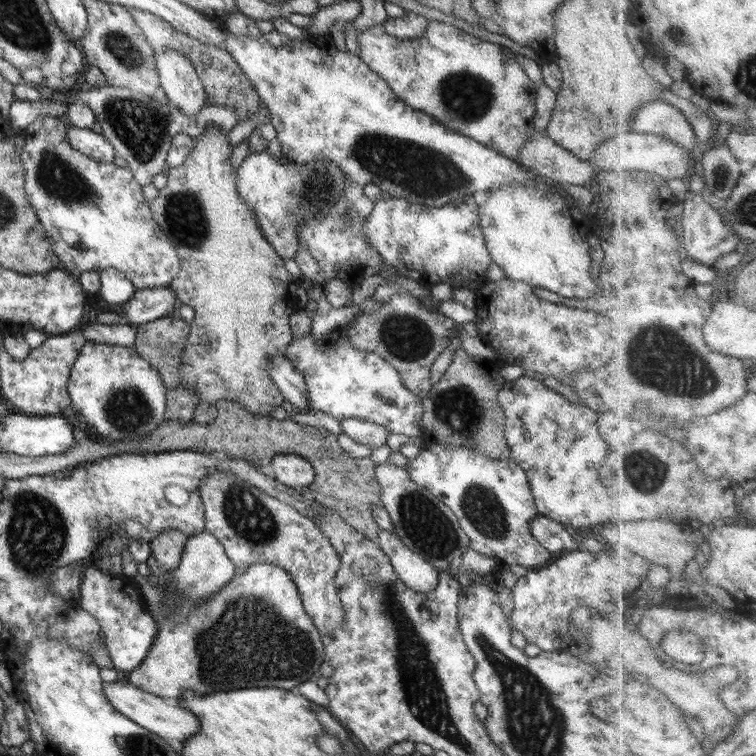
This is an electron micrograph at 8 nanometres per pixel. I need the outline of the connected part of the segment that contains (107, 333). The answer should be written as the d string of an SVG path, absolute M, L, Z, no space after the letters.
M96 323L80 329L87 341L134 347L136 328L128 324L106 325Z

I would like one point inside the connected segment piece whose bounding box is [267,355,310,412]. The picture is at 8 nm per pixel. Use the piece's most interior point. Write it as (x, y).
(288, 380)

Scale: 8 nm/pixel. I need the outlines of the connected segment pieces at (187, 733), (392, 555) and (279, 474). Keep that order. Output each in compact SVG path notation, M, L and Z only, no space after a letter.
M120 675L117 680L111 683L104 682L104 695L117 712L120 712L141 728L154 732L175 747L178 747L184 740L188 740L190 736L194 736L196 732L201 730L200 720L197 720L197 717L189 710L182 708L179 702L169 701L136 688L136 685L132 684L126 678L126 675Z
M381 530L375 540L388 555L399 580L416 593L428 593L438 585L438 569L408 548L396 534Z
M298 455L273 456L269 470L274 478L286 486L299 489L315 482L313 465Z

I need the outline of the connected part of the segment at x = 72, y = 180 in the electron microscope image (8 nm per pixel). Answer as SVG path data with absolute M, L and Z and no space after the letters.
M45 116L40 124L23 131L23 136L26 140L24 140L24 150L20 153L25 169L24 191L26 191L26 194L28 195L30 204L34 207L34 212L36 212L36 216L40 219L40 223L44 225L44 232L48 241L52 244L54 255L58 256L64 270L73 275L78 276L84 271L101 271L105 268L115 268L117 271L124 273L124 276L134 284L136 290L143 288L168 287L170 282L172 282L172 279L180 274L181 260L176 253L175 246L170 243L170 240L166 237L164 231L162 231L160 224L154 221L149 201L142 193L142 186L134 179L133 173L128 167L120 167L114 163L97 162L97 160L92 160L92 158L82 154L82 152L76 151L70 145L67 136L68 126L70 126L70 124L63 118Z

